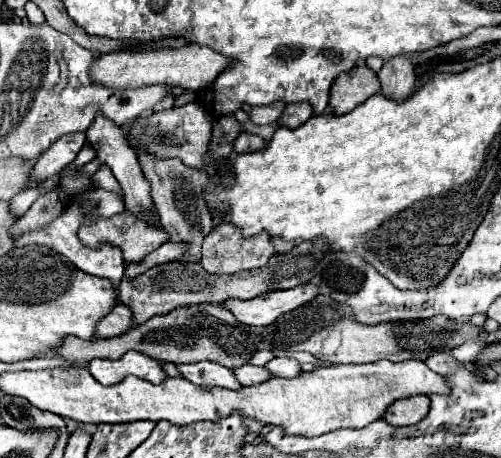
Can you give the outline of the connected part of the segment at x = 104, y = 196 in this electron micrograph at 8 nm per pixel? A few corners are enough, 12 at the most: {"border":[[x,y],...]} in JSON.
{"border":[[95,189],[91,197],[97,211],[111,217],[123,211],[123,201],[117,193]]}

